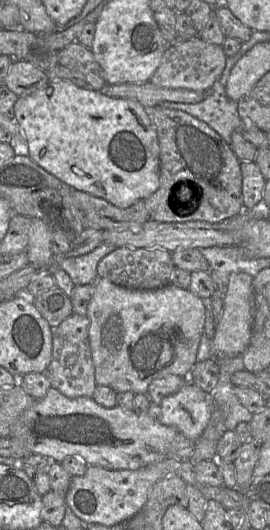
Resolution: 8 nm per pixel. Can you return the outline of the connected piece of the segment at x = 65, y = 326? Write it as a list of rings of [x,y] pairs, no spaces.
[[[75,313],[52,328],[52,357],[44,373],[51,386],[69,398],[92,397],[97,386],[88,329],[89,319]]]

